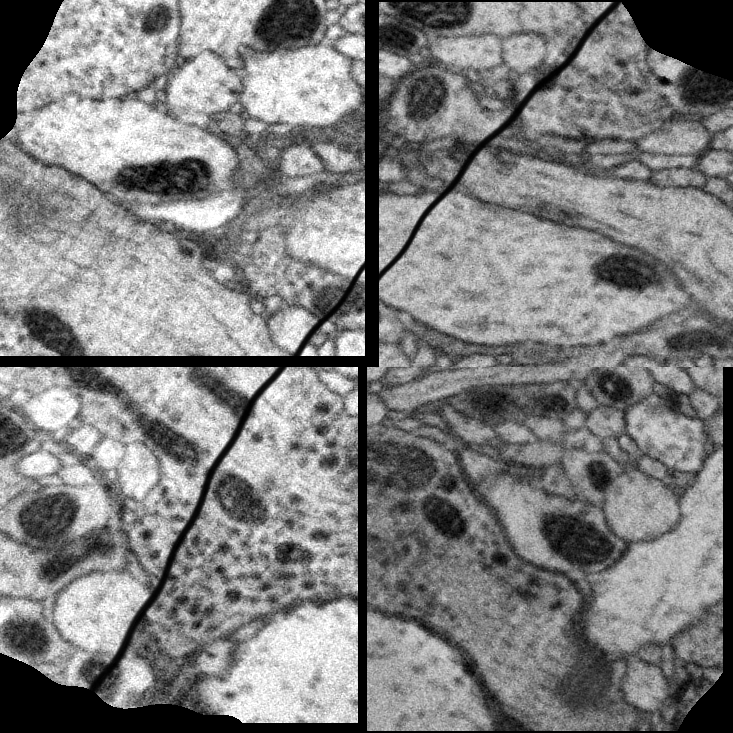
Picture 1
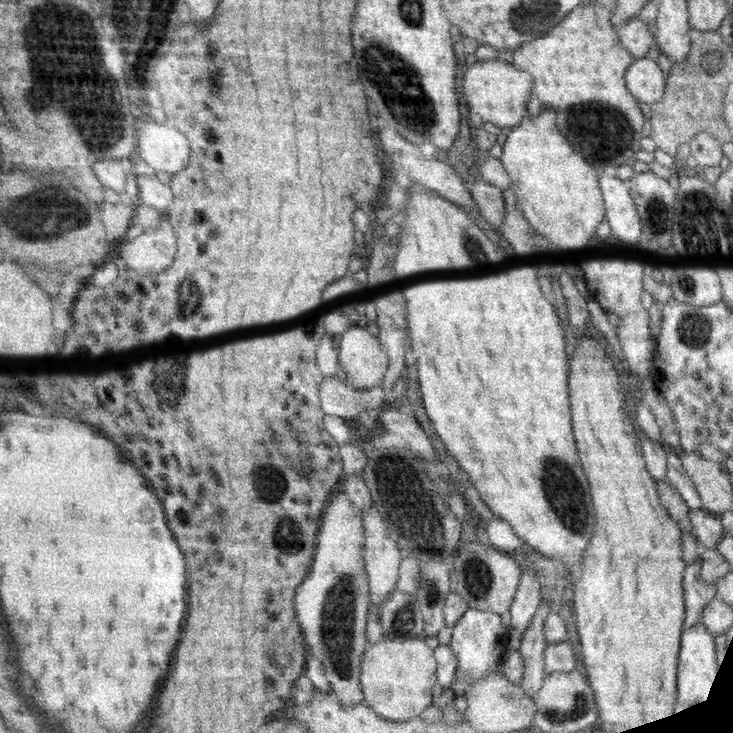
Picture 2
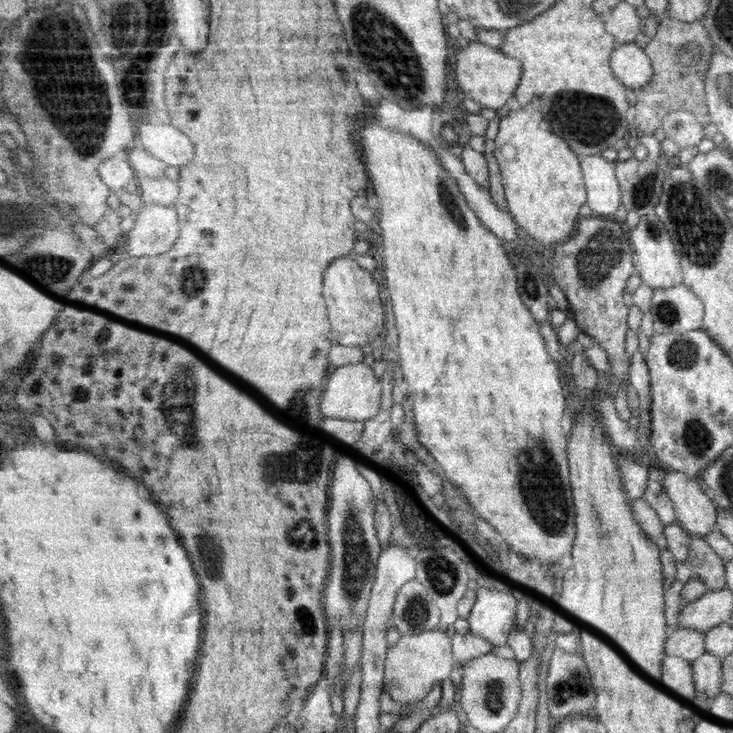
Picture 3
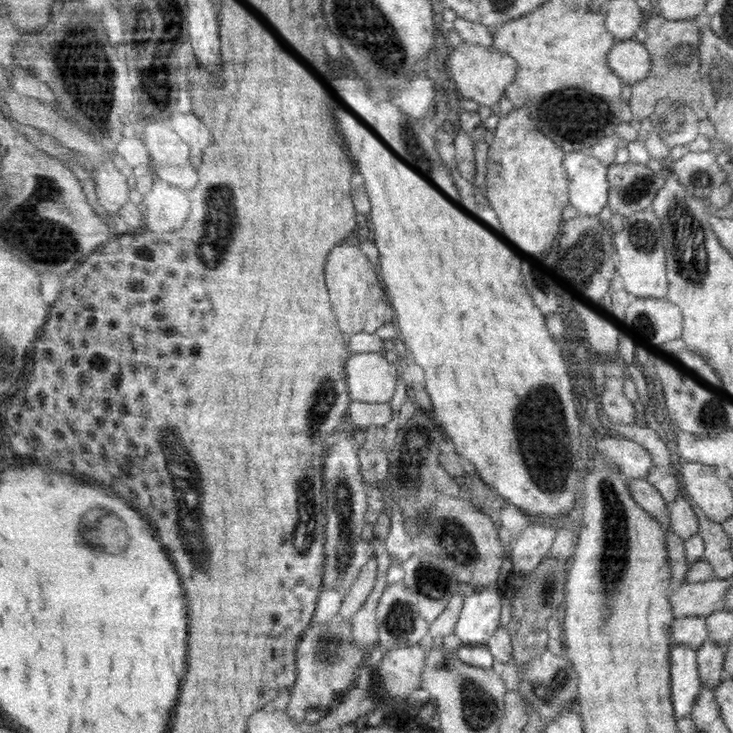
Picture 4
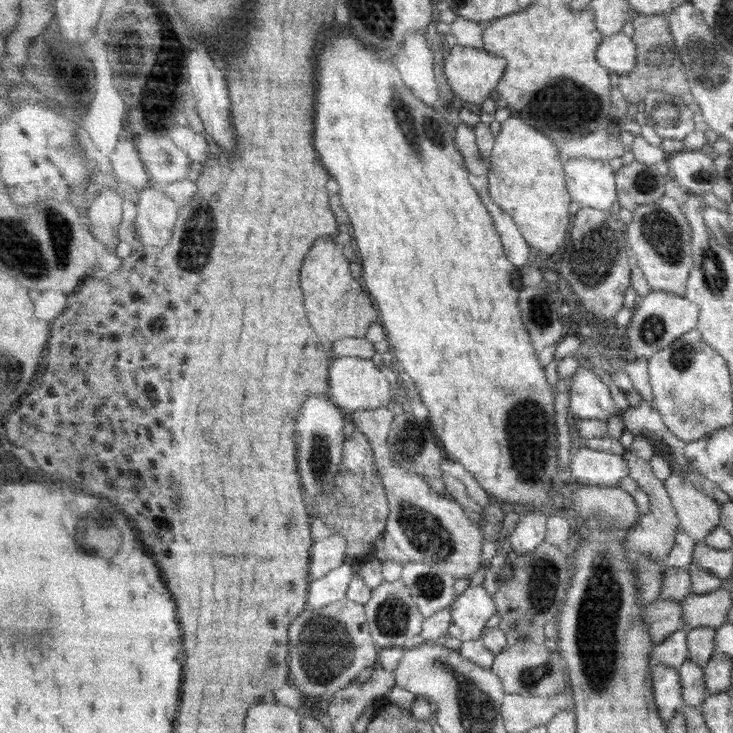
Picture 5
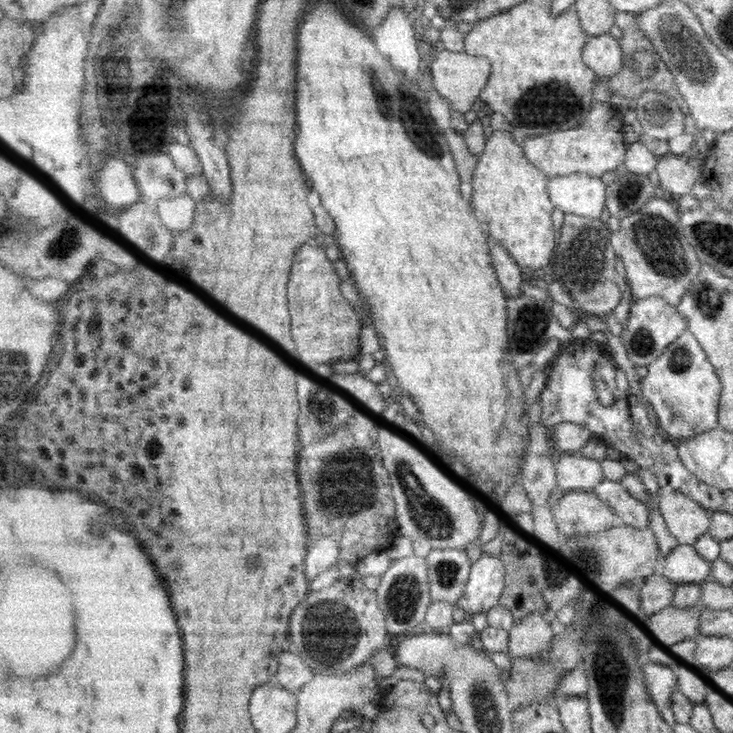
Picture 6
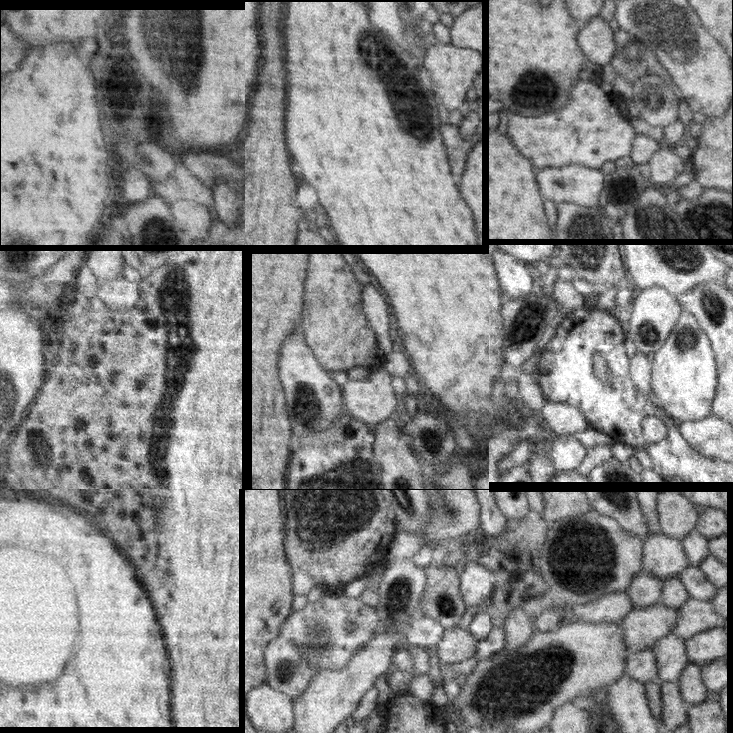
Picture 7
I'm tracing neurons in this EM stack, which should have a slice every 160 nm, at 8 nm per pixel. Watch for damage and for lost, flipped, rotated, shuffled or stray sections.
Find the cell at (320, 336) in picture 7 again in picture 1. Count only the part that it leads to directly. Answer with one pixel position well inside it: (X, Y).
(298, 330)

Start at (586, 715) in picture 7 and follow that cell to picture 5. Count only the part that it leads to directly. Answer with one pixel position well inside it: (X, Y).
(563, 730)

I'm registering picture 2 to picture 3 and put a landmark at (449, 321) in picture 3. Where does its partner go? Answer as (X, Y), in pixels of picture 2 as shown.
(450, 287)

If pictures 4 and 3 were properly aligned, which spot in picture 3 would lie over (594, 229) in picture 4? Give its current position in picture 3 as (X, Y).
(603, 225)

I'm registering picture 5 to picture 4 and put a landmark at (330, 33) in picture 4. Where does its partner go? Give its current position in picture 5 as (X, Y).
(350, 31)

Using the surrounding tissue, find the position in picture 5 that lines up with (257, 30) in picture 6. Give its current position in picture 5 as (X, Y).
(262, 24)

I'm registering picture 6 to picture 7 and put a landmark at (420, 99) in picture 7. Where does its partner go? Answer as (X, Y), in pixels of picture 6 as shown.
(421, 105)

